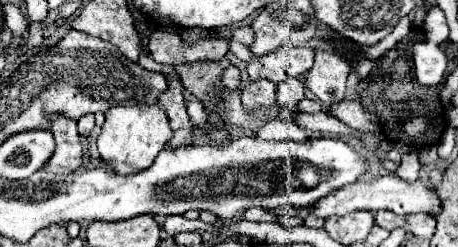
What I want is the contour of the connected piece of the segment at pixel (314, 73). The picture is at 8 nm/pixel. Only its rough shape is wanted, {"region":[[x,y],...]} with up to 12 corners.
{"region":[[316,50],[304,86],[324,104],[344,98],[350,62]]}

